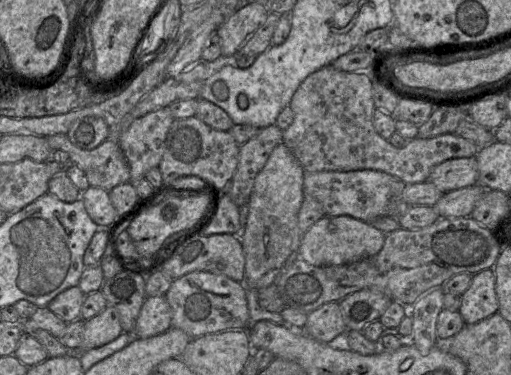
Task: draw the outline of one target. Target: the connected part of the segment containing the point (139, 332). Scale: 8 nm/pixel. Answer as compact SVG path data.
M165 296L146 297L134 329L134 336L146 339L172 327L172 309Z

